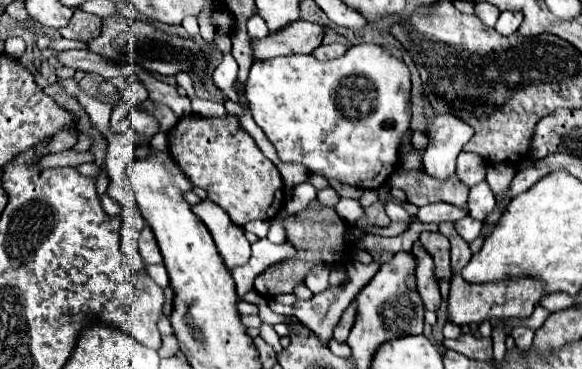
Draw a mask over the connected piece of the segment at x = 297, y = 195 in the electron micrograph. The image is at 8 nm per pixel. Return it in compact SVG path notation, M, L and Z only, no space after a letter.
M300 184L294 188L294 198L290 202L286 202L286 212L288 214L302 212L314 198L316 198L316 188L312 184Z

